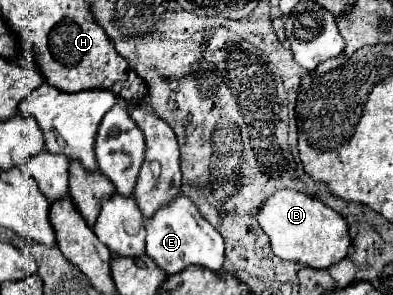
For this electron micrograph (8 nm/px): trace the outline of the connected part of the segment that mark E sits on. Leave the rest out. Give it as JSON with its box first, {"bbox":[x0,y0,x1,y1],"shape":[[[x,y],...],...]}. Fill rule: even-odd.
{"bbox":[145,194,225,274],"shape":[[[179,194],[175,200],[159,208],[151,218],[147,218],[145,230],[147,230],[145,254],[151,256],[155,264],[167,274],[181,272],[191,264],[205,266],[213,272],[219,272],[219,268],[223,268],[225,248],[221,234],[201,216],[197,206],[185,194]]]}

